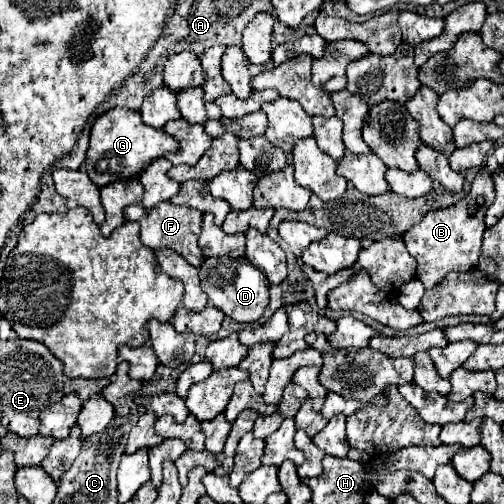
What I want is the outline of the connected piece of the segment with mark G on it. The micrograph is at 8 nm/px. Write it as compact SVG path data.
M114 108L104 112L96 118L90 132L90 146L86 152L86 174L96 186L106 186L120 180L132 180L138 178L152 160L164 156L166 152L176 152L180 144L176 144L174 136L168 136L164 130L150 128L142 122L142 116L138 110L128 108Z

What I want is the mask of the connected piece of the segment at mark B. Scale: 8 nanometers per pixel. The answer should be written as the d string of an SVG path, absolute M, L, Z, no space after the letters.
M482 168L472 182L472 190L462 200L438 212L428 212L416 226L412 226L404 234L406 248L418 262L416 276L422 280L426 288L434 288L436 284L440 284L448 272L452 270L468 272L478 262L482 232L486 230L484 214L490 208L492 200L494 200L492 174L488 172L488 168Z

